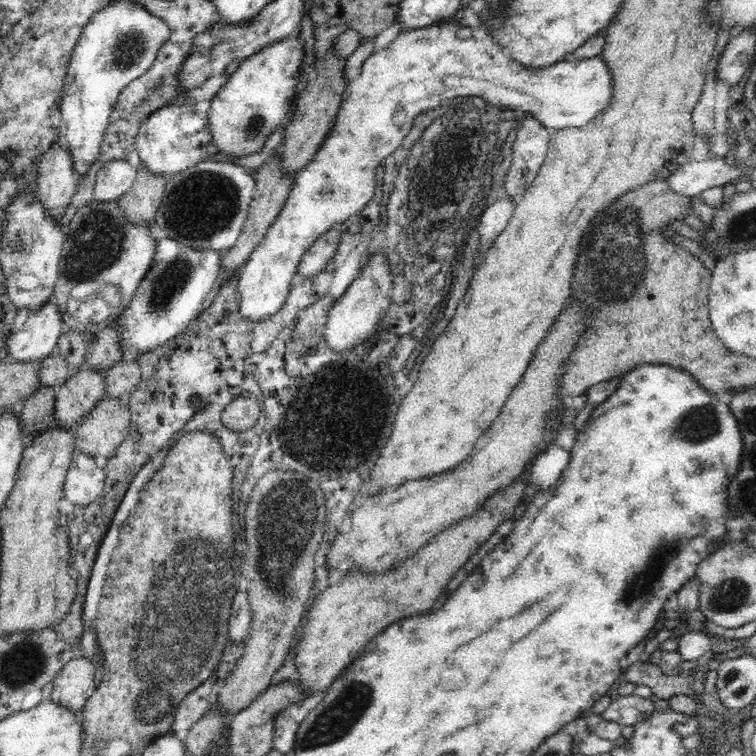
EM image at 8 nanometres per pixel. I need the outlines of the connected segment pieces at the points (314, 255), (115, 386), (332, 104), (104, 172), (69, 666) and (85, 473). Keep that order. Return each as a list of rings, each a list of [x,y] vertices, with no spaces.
[[[330,228],[328,232],[322,234],[306,252],[299,262],[297,273],[302,281],[314,278],[327,262],[334,256],[339,245],[340,232]]]
[[[137,358],[127,360],[126,363],[116,362],[112,368],[103,371],[106,384],[106,397],[112,399],[127,398],[140,383],[141,370]]]
[[[335,44],[329,46],[323,57],[317,58],[314,64],[317,75],[313,83],[310,83],[297,97],[295,112],[286,125],[283,142],[278,151],[282,151],[282,163],[286,171],[299,171],[305,164],[311,161],[314,153],[323,144],[323,140],[334,128],[336,116],[342,108],[343,94],[346,92],[348,80],[344,79],[344,66],[346,58],[338,55]]]
[[[110,160],[98,171],[93,192],[96,202],[117,202],[136,183],[137,168],[127,160]]]
[[[74,658],[62,666],[53,680],[53,689],[48,696],[71,710],[81,710],[92,696],[96,664],[86,658]]]
[[[81,453],[67,470],[63,496],[76,507],[88,506],[102,494],[105,471],[94,460],[91,455]]]

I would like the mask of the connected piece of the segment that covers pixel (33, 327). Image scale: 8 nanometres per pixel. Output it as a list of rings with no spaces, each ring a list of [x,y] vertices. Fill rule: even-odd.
[[[48,298],[40,308],[29,312],[22,328],[8,336],[8,359],[38,359],[55,354],[61,329],[62,317],[56,303]]]

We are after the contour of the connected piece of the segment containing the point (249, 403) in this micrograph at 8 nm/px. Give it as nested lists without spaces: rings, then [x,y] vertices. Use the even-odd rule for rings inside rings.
[[[242,394],[228,404],[221,414],[221,421],[234,432],[252,428],[260,416],[260,406],[252,394]]]

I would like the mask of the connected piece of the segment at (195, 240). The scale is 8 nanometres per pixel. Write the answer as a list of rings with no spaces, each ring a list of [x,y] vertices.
[[[198,162],[168,178],[155,228],[159,235],[192,247],[230,248],[240,236],[254,194],[254,180],[246,167],[232,162]]]

